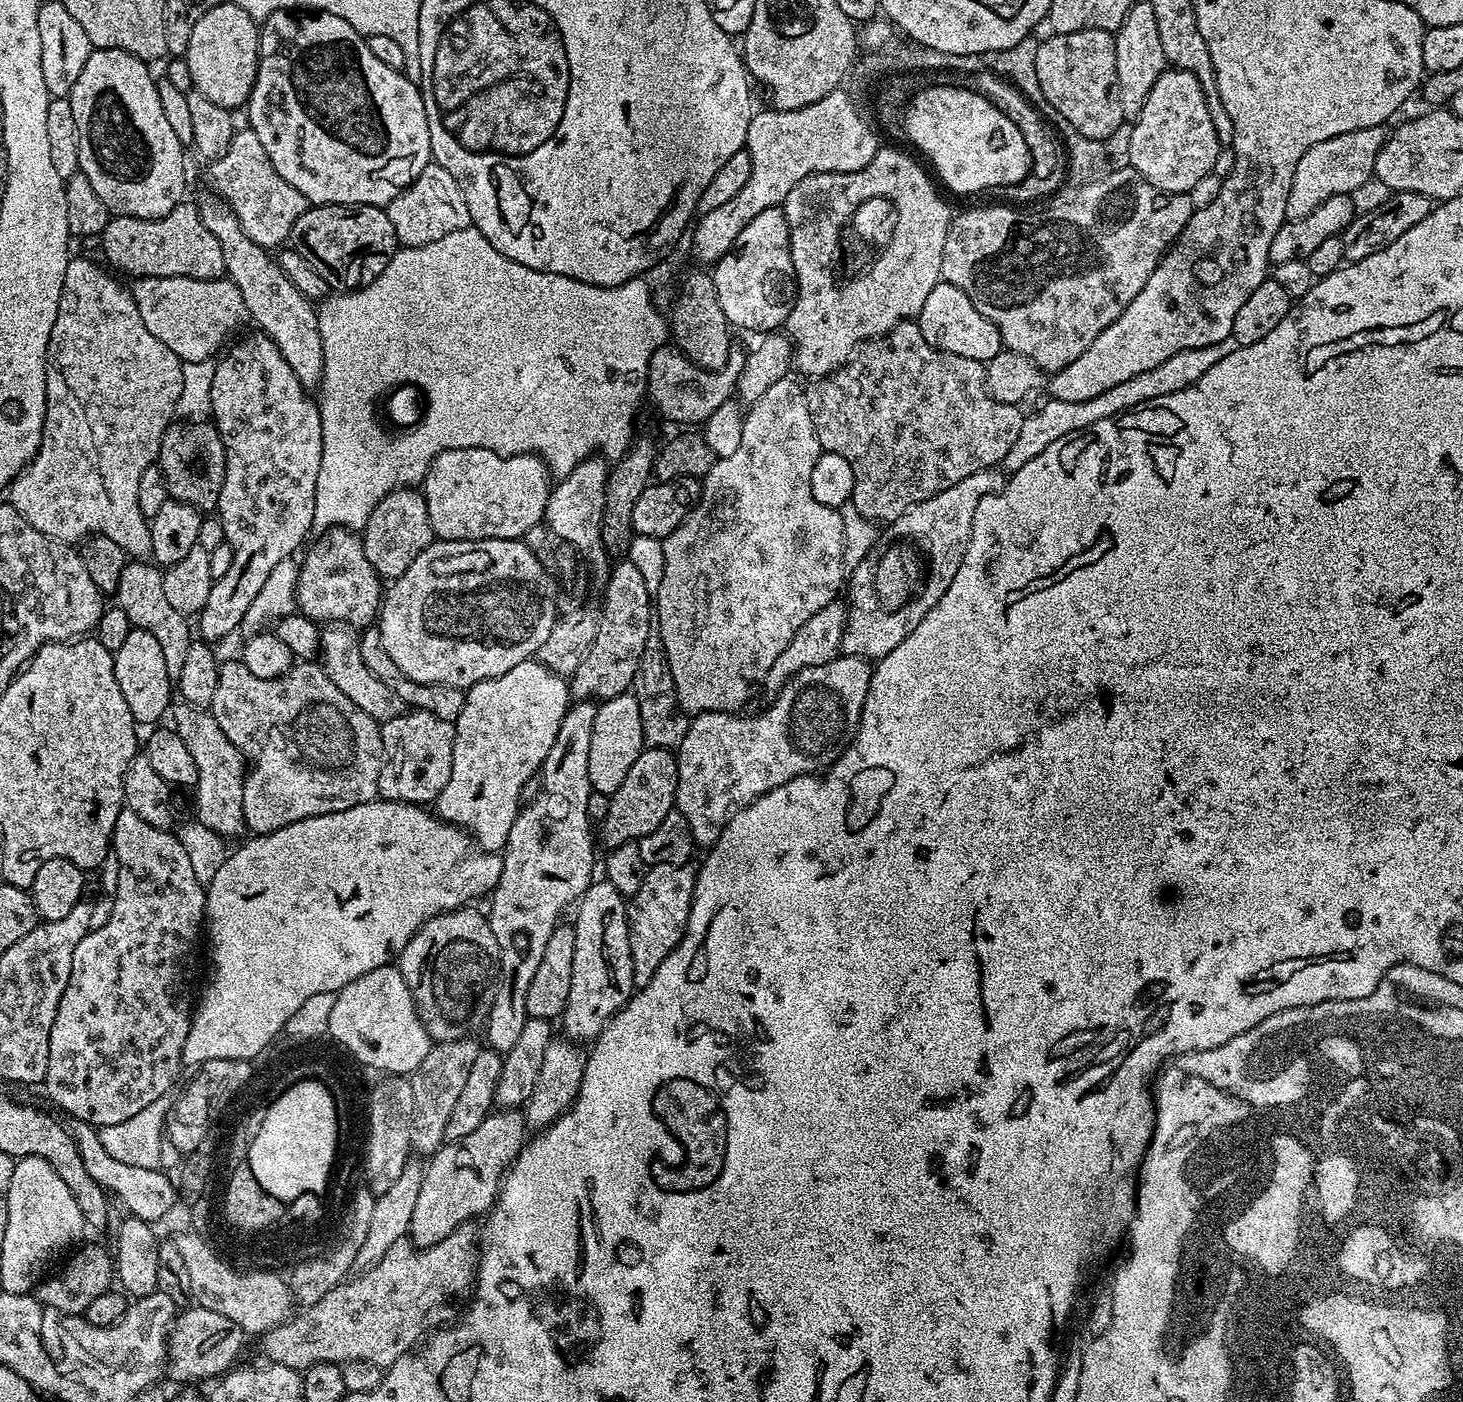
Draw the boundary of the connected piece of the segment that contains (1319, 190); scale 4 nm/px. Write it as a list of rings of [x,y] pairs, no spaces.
[[[1383,127],[1366,130],[1350,130],[1350,134],[1338,134],[1338,138],[1326,138],[1326,142],[1318,142],[1318,146],[1310,146],[1306,154],[1298,162],[1294,170],[1294,178],[1290,186],[1287,219],[1306,218],[1314,206],[1326,202],[1334,194],[1351,194],[1362,186],[1362,182],[1373,179],[1376,171],[1378,150],[1382,150],[1386,139]]]

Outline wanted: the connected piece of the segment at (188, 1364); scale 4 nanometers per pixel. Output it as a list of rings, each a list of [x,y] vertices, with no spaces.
[[[199,1306],[185,1307],[177,1315],[168,1333],[167,1375],[172,1375],[180,1386],[195,1385],[200,1382],[198,1380],[215,1381],[239,1361],[236,1359],[244,1348],[244,1340],[246,1333],[237,1324],[230,1322],[230,1318]]]

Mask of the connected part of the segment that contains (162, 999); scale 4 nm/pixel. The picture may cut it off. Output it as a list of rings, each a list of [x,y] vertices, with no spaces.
[[[124,808],[118,814],[118,822],[114,822],[114,830],[112,831],[112,846],[110,849],[111,855],[116,856],[116,893],[110,896],[112,909],[110,910],[110,918],[106,922],[106,926],[101,928],[93,928],[91,932],[86,934],[86,938],[82,938],[82,942],[78,942],[78,950],[74,950],[74,962],[70,970],[70,982],[66,986],[66,990],[62,994],[62,1002],[58,1002],[58,1010],[54,1018],[54,1026],[50,1026],[50,1058],[48,1059],[48,1069],[44,1075],[43,1091],[48,1091],[48,1096],[61,1108],[64,1112],[69,1112],[69,1117],[72,1120],[81,1120],[87,1124],[95,1126],[97,1129],[105,1128],[106,1126],[114,1126],[118,1122],[126,1122],[126,1118],[134,1118],[134,1114],[138,1114],[138,1110],[142,1110],[145,1106],[150,1106],[150,1102],[155,1102],[158,1098],[162,1098],[162,1094],[172,1092],[177,1087],[176,1075],[182,1069],[182,1061],[184,1058],[184,1047],[186,1046],[186,1038],[190,1034],[190,1026],[192,1025],[192,1013],[194,1011],[194,992],[188,989],[188,983],[192,980],[192,967],[196,964],[196,956],[192,951],[196,948],[196,939],[201,939],[202,925],[204,919],[204,898],[206,895],[205,885],[200,884],[194,876],[194,869],[190,864],[190,855],[184,851],[179,835],[173,834],[167,828],[155,828],[150,826],[150,822],[142,822],[142,818],[138,818],[138,814],[134,814],[134,810]]]

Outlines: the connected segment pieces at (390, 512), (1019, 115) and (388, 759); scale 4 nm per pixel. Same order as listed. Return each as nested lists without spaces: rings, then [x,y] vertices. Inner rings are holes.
[[[411,487],[397,488],[382,498],[364,524],[362,539],[370,566],[374,566],[376,573],[385,581],[391,582],[406,574],[410,562],[414,562],[414,558],[418,558],[418,554],[422,554],[434,539],[428,521],[428,507],[422,502],[421,493]]]
[[[948,68],[945,72],[941,70],[928,70],[923,74],[923,83],[927,87],[934,86],[950,86],[951,88],[968,88],[971,92],[977,92],[979,96],[984,96],[998,110],[1002,110],[1002,114],[1006,114],[1006,118],[1010,118],[1010,122],[1014,122],[1014,126],[1018,126],[1018,130],[1022,133],[1022,139],[1026,142],[1026,150],[1030,150],[1030,158],[1032,159],[1031,179],[1037,180],[1038,183],[1044,184],[1051,176],[1061,175],[1062,164],[1056,159],[1062,156],[1062,141],[1056,135],[1056,131],[1051,124],[1044,119],[1044,115],[1040,113],[1022,95],[1013,84],[1007,80],[1000,79],[994,72],[987,70],[979,70],[980,72],[955,72],[954,69]]]
[[[405,710],[398,718],[390,718],[380,724],[380,737],[384,761],[378,774],[378,796],[403,804],[428,806],[450,782],[450,766],[453,762],[452,743],[456,726],[434,718],[434,714]]]

